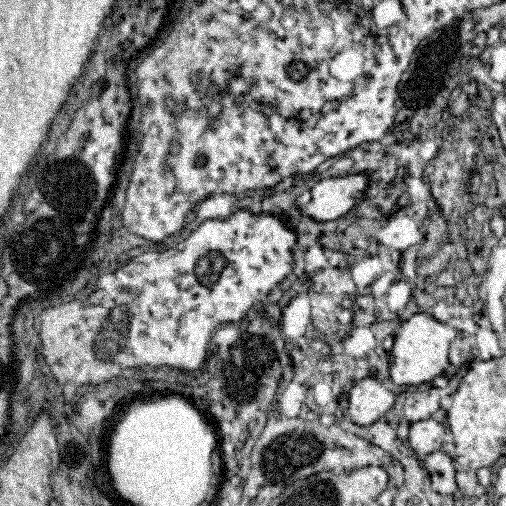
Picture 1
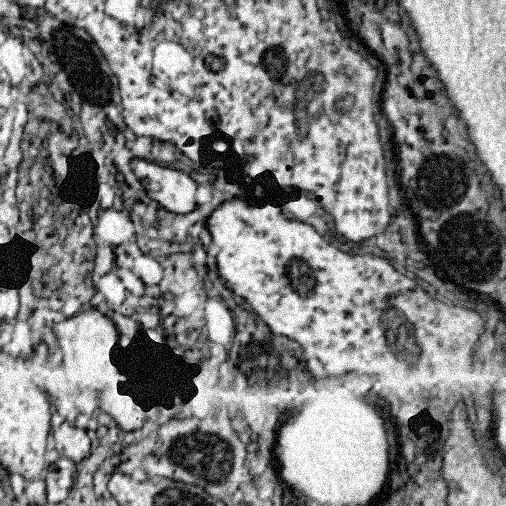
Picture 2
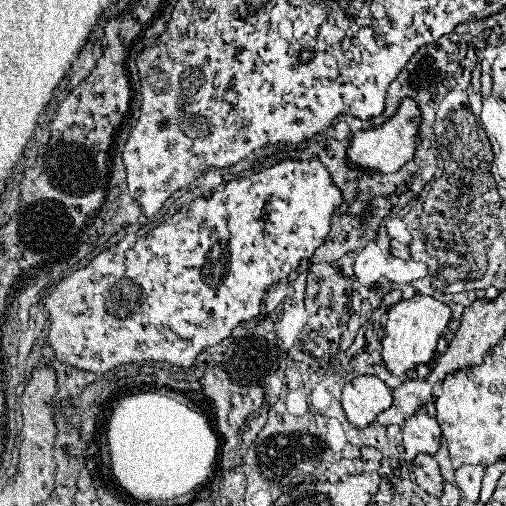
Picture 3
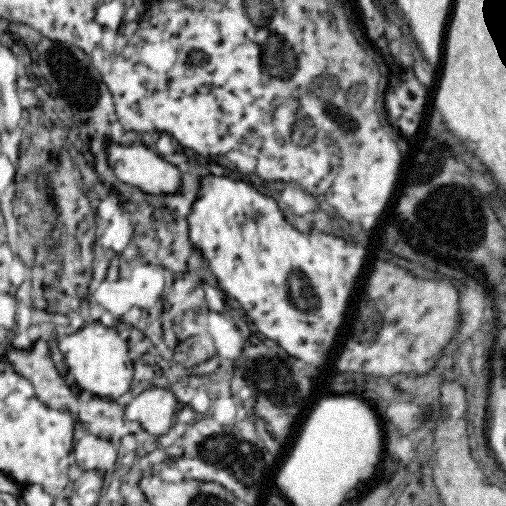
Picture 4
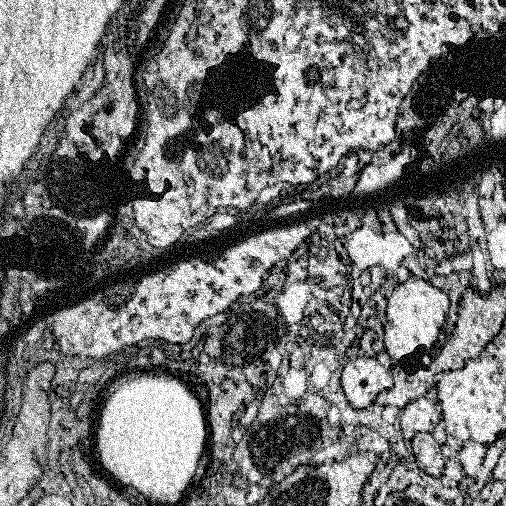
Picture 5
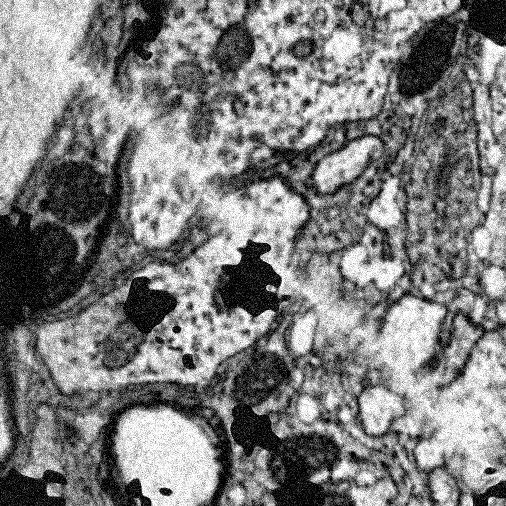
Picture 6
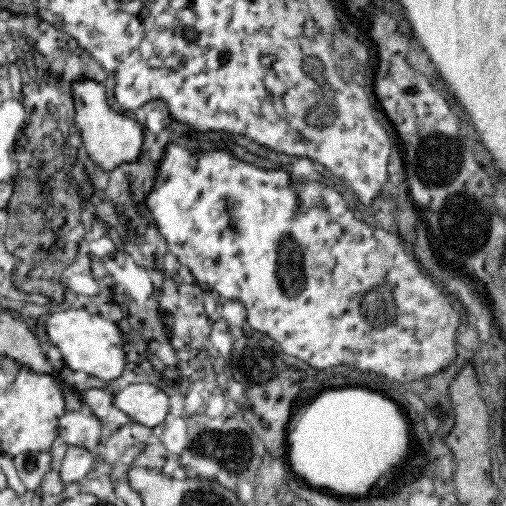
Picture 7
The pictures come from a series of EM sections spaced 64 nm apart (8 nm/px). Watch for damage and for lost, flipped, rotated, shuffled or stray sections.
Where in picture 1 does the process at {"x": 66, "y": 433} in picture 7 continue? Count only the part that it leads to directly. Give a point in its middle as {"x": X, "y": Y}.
{"x": 427, "y": 434}

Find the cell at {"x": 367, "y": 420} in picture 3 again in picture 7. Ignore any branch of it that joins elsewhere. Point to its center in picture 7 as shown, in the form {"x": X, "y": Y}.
{"x": 144, "y": 403}

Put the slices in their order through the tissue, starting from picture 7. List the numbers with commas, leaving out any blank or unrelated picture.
7, 3, 5, 4, 6, 2, 1

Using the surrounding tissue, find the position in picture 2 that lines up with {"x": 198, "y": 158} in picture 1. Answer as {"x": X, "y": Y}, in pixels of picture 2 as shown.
{"x": 315, "y": 159}

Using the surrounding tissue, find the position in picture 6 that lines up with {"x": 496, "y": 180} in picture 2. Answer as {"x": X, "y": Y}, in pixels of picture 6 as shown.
{"x": 19, "y": 191}

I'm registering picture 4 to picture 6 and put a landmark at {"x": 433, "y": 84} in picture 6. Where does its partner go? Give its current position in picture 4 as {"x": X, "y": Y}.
{"x": 65, "y": 105}

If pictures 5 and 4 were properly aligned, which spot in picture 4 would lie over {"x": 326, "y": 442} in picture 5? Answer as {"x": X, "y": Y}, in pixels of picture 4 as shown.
{"x": 192, "y": 459}

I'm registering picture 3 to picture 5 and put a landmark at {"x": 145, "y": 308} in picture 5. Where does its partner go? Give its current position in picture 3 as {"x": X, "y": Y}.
{"x": 145, "y": 331}

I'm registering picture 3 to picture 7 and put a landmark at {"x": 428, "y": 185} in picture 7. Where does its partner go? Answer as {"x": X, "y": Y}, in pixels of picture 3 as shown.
{"x": 82, "y": 191}

